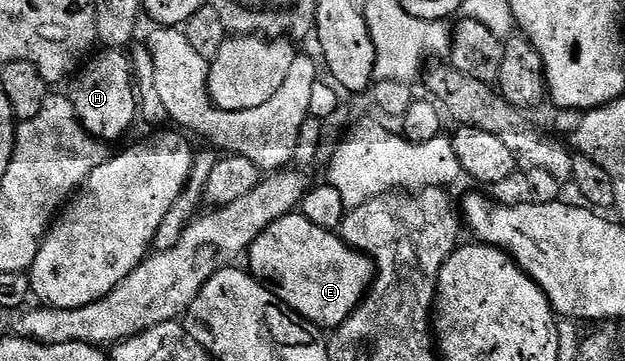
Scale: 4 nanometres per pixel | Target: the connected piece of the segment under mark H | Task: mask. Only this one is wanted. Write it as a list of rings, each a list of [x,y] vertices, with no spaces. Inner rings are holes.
[[[106,48],[101,52],[95,60],[90,59],[70,81],[67,95],[77,120],[89,134],[103,142],[114,142],[130,128],[133,120],[136,121],[137,98],[126,53],[122,49]]]

